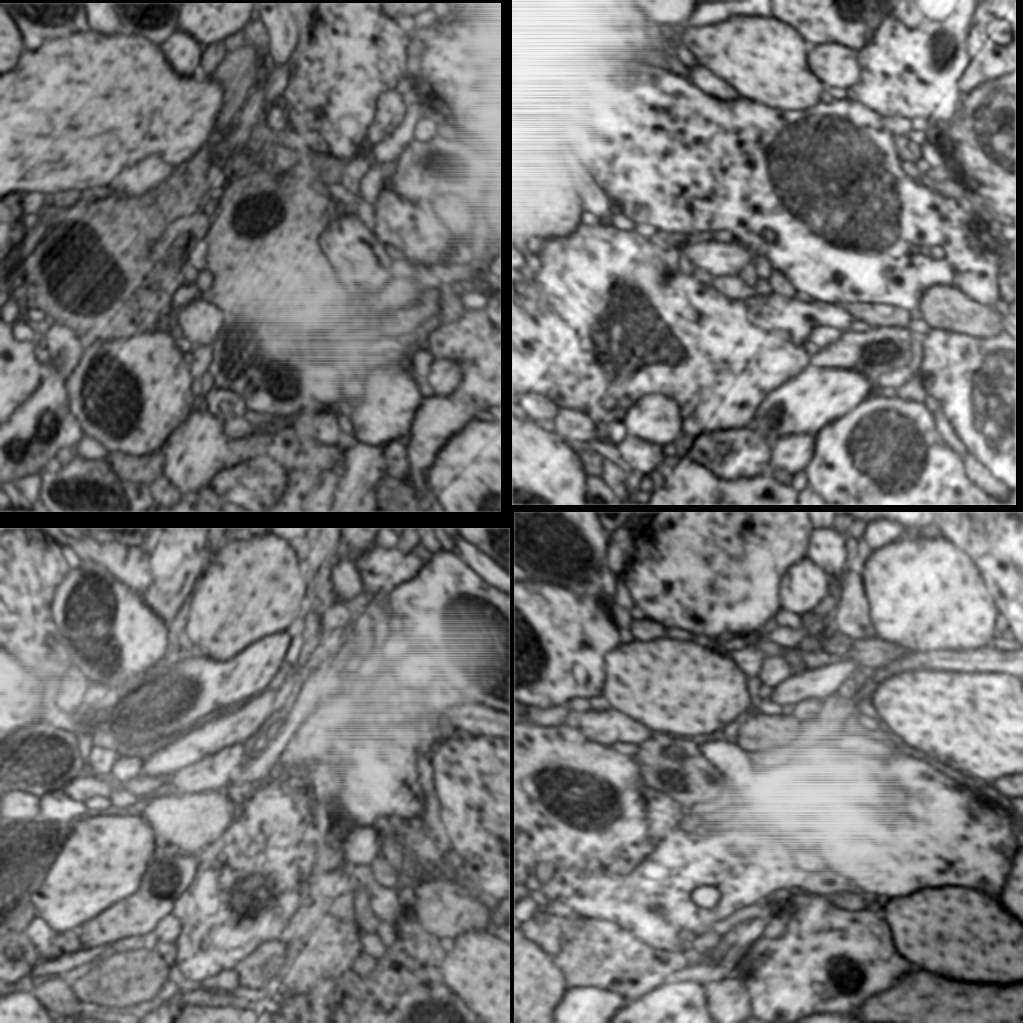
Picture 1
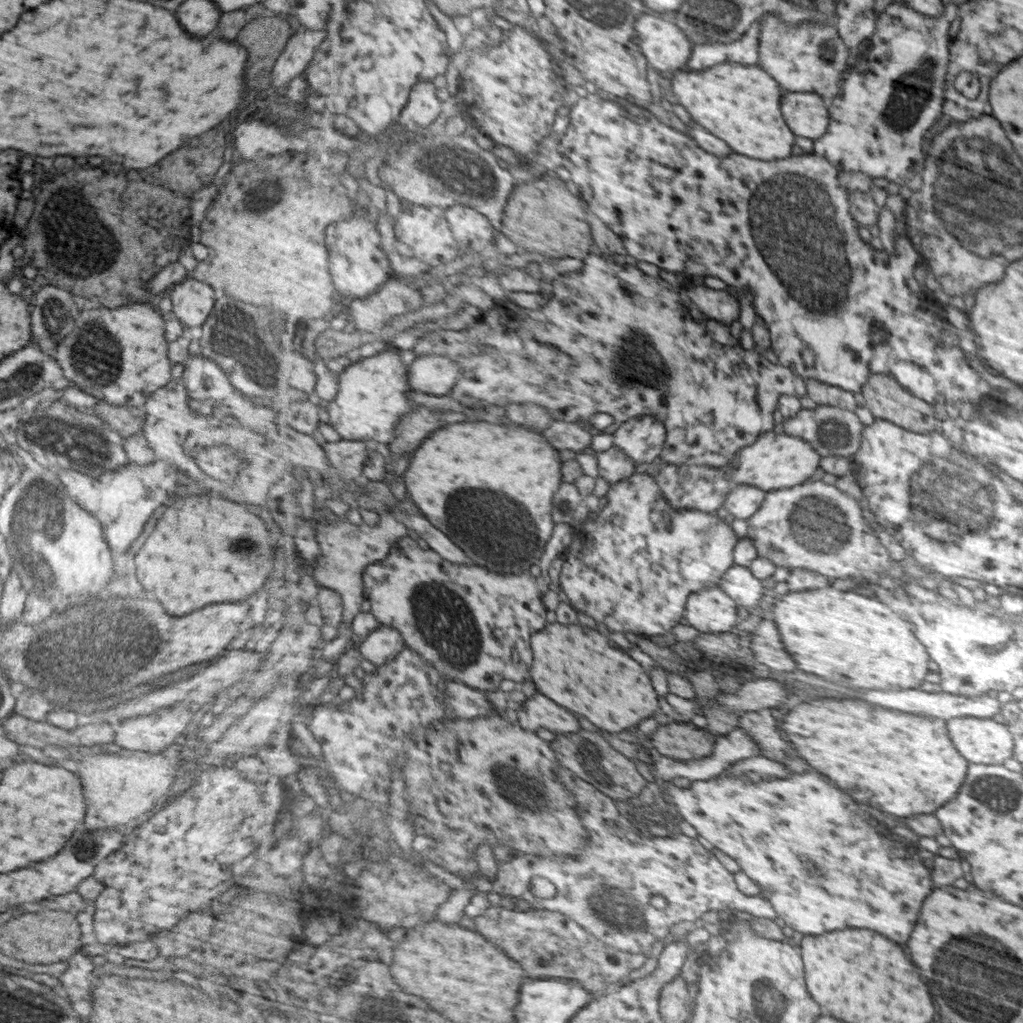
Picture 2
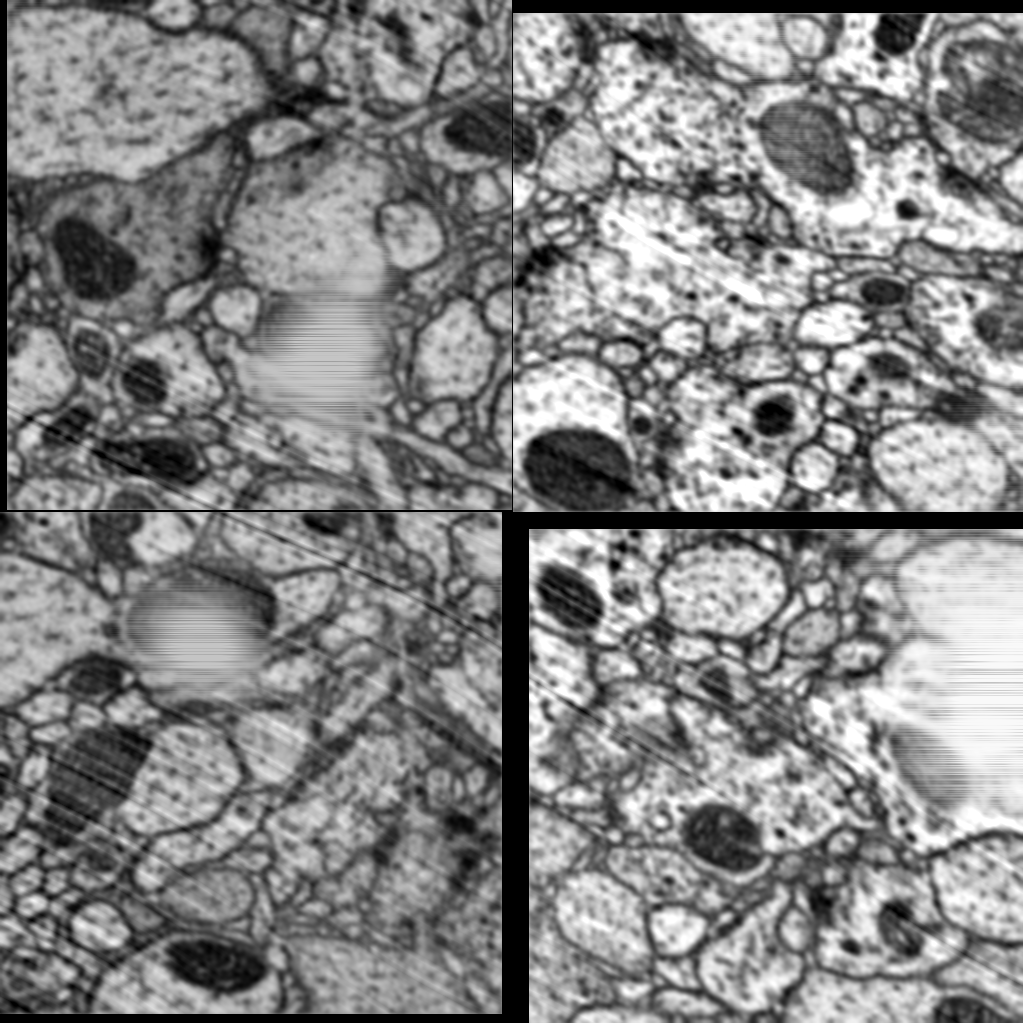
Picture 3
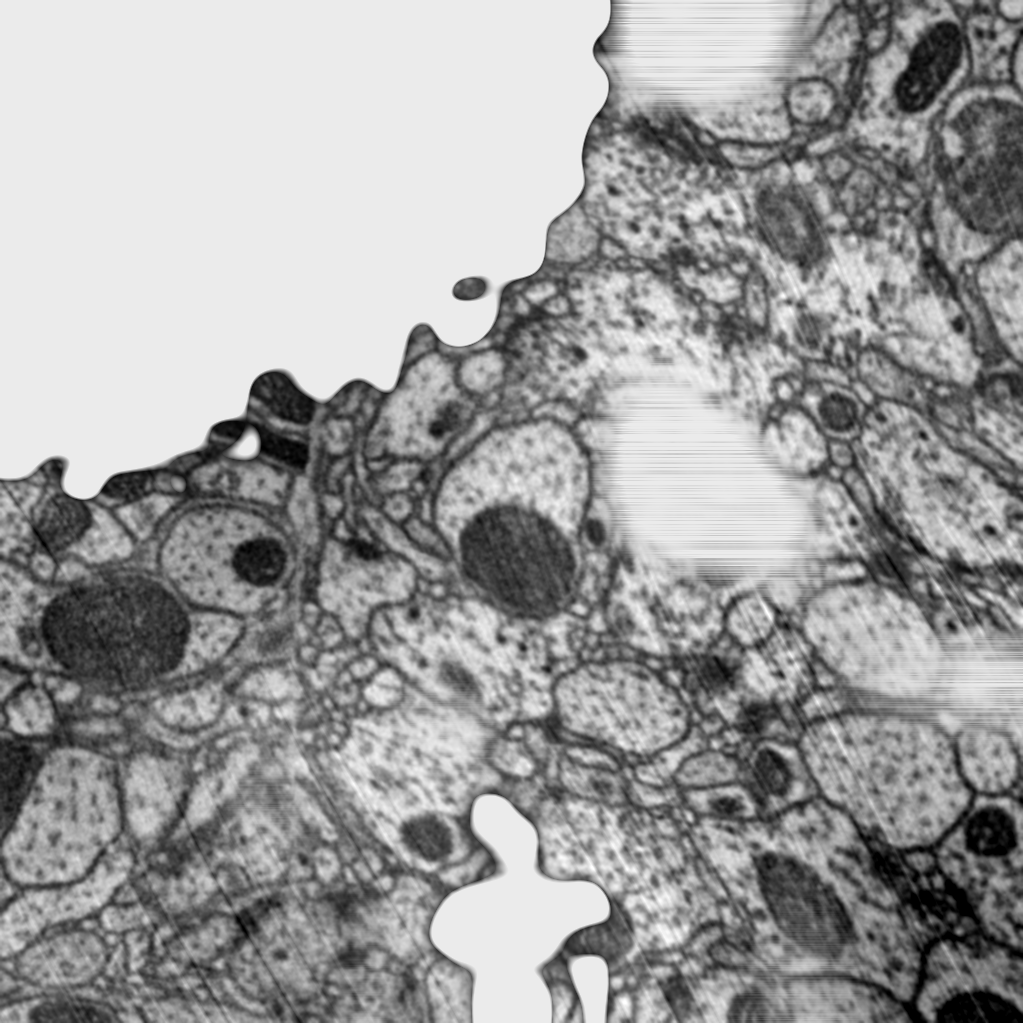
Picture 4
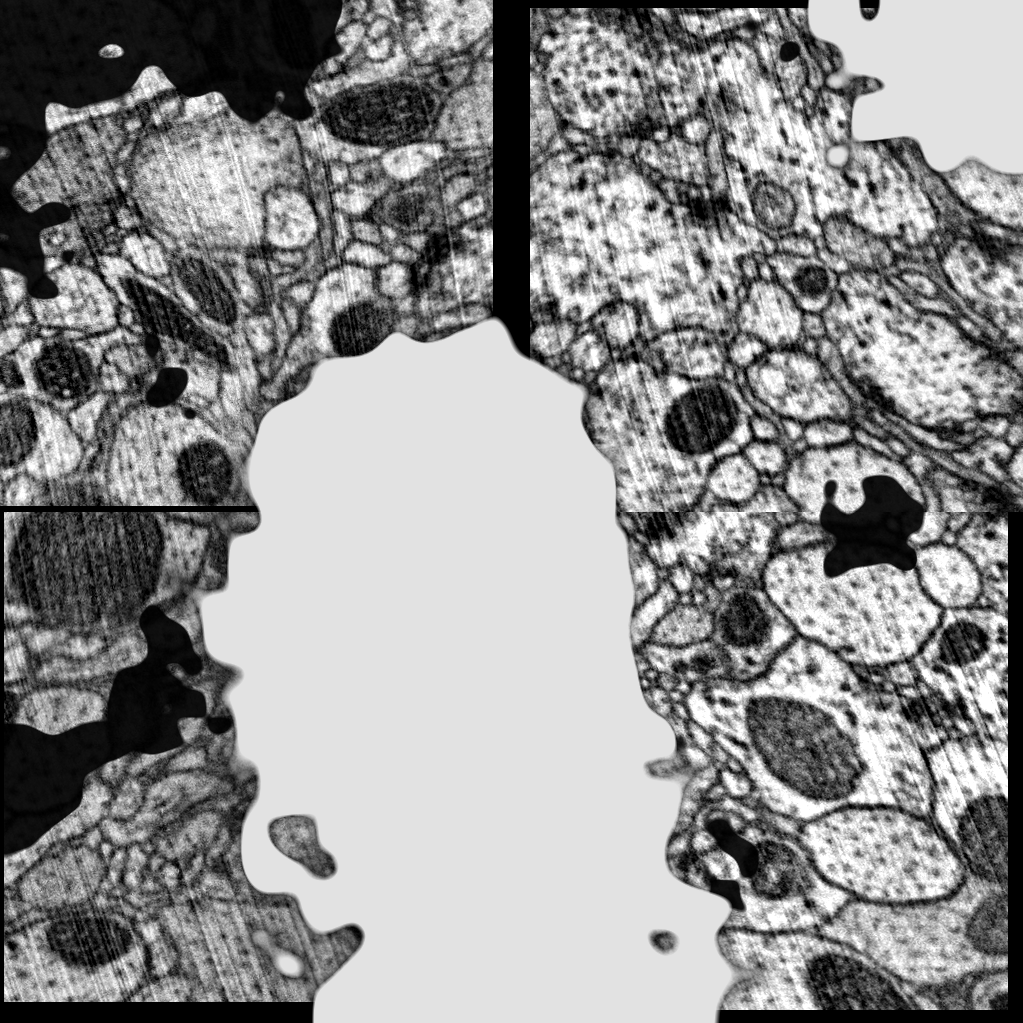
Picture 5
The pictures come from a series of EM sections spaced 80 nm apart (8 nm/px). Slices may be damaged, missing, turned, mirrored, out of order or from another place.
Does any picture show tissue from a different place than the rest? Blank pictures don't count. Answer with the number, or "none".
none

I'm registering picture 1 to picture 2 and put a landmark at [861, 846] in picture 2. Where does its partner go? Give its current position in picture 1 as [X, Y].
[949, 808]

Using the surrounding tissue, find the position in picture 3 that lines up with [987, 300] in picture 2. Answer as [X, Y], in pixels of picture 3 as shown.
[1009, 171]

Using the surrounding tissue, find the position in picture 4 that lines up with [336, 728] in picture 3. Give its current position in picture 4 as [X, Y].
[216, 786]

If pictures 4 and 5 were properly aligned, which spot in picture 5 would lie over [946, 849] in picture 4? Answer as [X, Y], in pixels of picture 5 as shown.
[927, 660]

